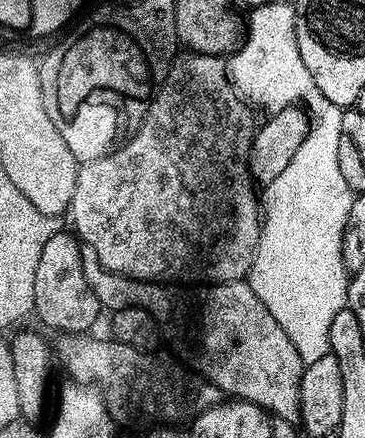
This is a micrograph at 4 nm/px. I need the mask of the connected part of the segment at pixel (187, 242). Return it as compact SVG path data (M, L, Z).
M186 53L171 66L170 72L158 89L154 100L150 102L148 113L140 129L132 138L126 140L118 150L99 159L85 160L78 168L76 193L70 202L69 218L74 218L72 231L85 246L91 247L100 261L110 271L127 275L133 279L151 281L174 281L170 279L195 279L198 285L217 285L237 283L245 280L254 267L254 258L258 256L258 246L262 240L262 222L264 211L260 206L260 195L250 191L247 163L250 157L250 145L254 142L256 122L250 116L251 108L236 90L225 58L216 55Z

